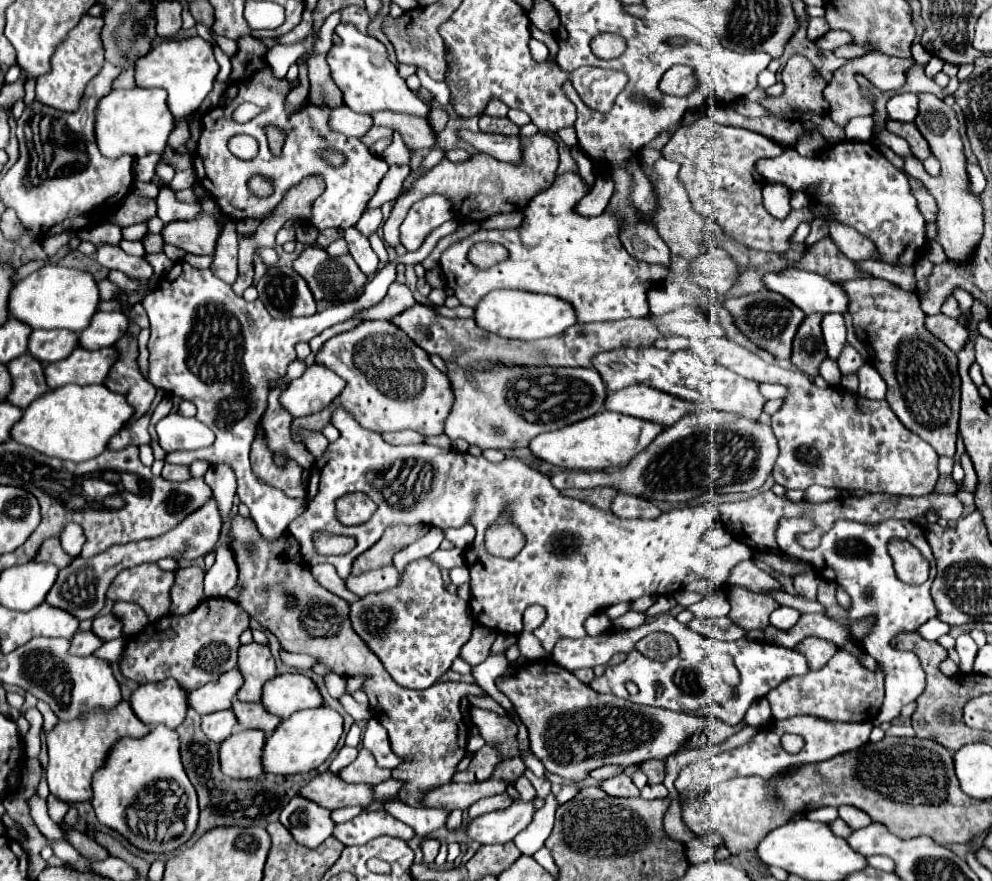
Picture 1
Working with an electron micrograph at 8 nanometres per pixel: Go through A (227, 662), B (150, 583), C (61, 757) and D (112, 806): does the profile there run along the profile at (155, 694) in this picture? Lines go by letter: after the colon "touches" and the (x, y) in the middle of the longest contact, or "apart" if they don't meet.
A: touches (166, 679)
B: apart
C: touches (137, 717)
D: touches (164, 725)

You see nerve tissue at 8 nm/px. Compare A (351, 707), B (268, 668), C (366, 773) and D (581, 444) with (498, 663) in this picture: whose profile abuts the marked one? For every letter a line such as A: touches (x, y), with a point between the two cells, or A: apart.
A: apart
B: apart
C: apart
D: apart

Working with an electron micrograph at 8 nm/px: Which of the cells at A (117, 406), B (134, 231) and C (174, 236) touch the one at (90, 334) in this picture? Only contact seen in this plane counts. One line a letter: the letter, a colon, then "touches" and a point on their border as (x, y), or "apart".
A: apart
B: apart
C: apart

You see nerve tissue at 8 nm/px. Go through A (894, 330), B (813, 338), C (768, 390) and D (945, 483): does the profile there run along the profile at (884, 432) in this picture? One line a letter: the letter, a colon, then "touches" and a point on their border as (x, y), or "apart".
A: touches (909, 429)
B: touches (804, 373)
C: touches (778, 384)
D: touches (935, 483)

